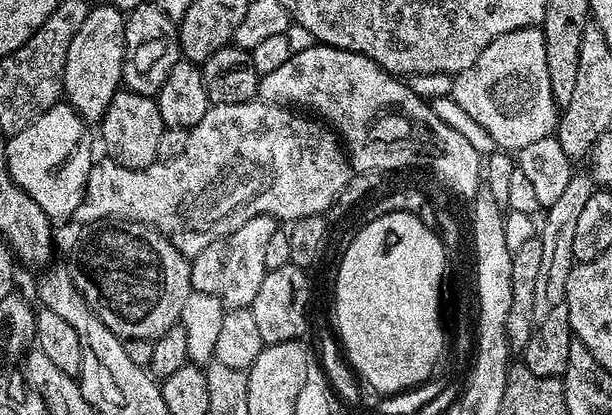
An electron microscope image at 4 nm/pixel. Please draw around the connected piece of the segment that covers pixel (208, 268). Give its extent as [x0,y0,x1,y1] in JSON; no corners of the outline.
[191,215,277,309]

